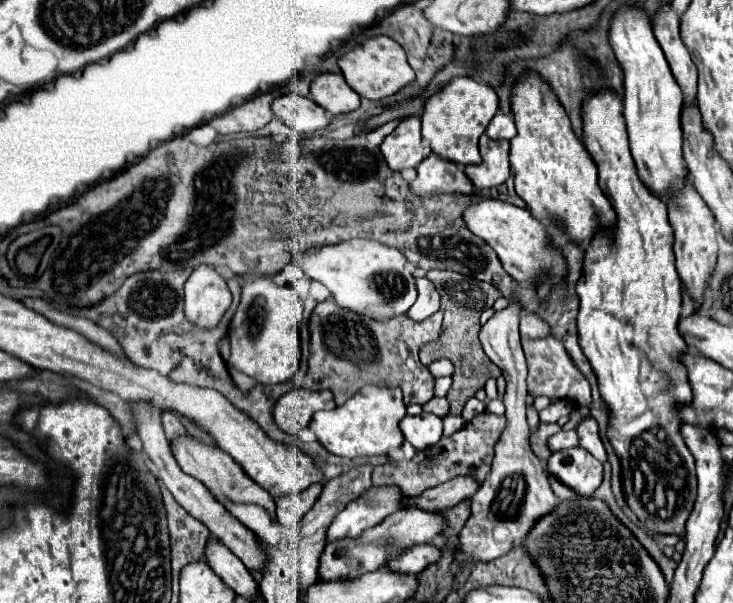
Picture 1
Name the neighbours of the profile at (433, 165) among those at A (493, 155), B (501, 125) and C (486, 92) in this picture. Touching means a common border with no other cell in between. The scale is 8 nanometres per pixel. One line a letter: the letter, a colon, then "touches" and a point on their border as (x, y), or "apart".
A: touches (468, 178)
B: apart
C: touches (447, 159)

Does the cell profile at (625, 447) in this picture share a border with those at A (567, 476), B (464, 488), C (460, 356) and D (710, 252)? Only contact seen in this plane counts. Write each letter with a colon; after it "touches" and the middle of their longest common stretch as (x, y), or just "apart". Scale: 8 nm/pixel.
A: apart
B: apart
C: apart
D: touches (672, 248)

